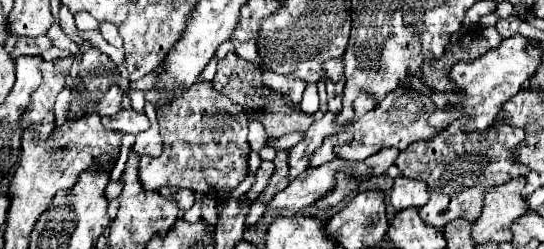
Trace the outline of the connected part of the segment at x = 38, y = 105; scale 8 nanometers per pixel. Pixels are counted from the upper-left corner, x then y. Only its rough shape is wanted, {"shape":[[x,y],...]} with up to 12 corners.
{"shape":[[41,62],[43,82],[31,94],[21,130],[47,140],[55,126],[55,98],[65,78]]}

